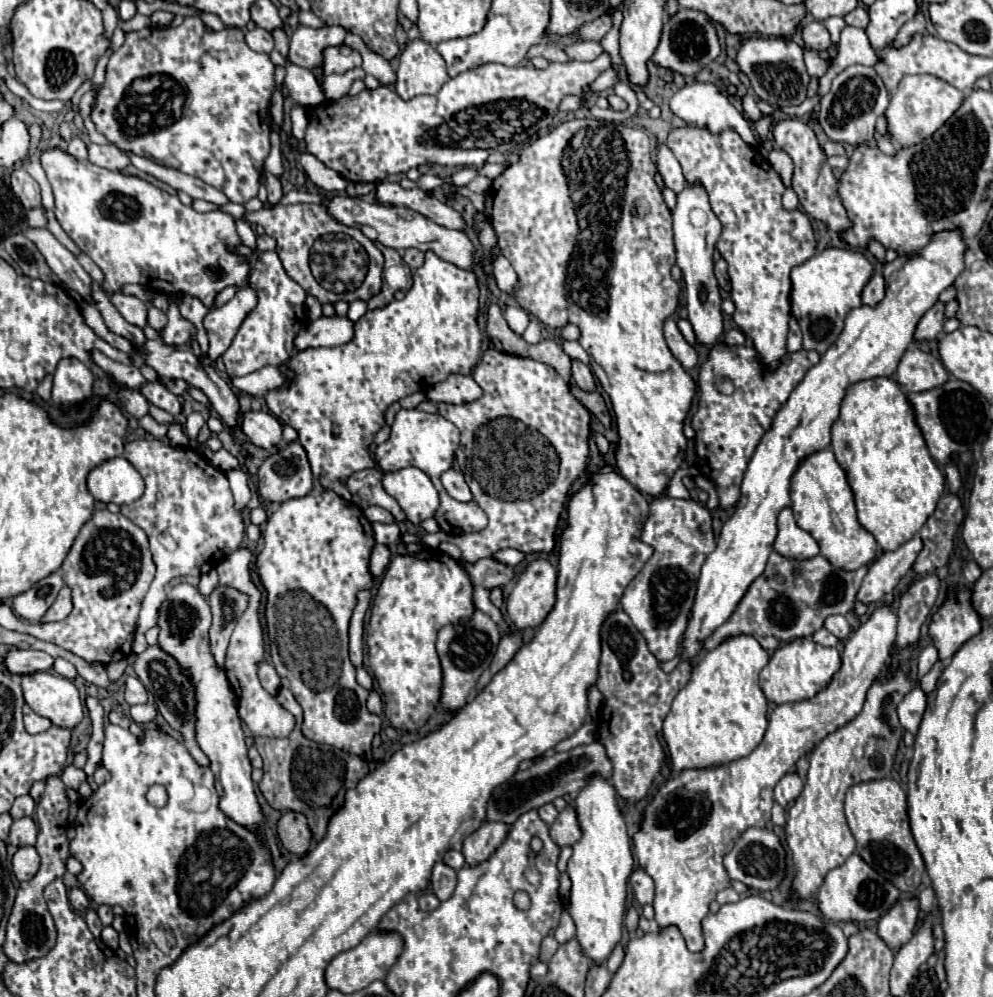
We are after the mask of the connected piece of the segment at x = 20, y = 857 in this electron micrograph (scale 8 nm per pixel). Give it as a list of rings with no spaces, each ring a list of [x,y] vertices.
[[[19,848],[13,856],[13,872],[17,880],[29,880],[39,870],[39,854],[35,848]]]

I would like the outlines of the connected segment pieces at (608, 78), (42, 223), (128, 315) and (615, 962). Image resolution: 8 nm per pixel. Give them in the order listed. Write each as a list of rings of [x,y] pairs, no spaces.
[[[609,68],[609,70],[605,70],[605,74],[601,74],[601,76],[591,84],[591,92],[603,92],[603,90],[609,90],[609,88],[613,88],[613,86],[617,84],[617,80],[619,80],[617,70]]]
[[[34,208],[26,212],[26,220],[31,227],[45,227],[47,224],[47,219],[43,208]]]
[[[115,292],[111,296],[111,302],[127,322],[131,322],[131,324],[135,324],[139,328],[143,328],[147,324],[147,304],[141,302],[139,298],[127,296],[123,292]]]
[[[617,944],[617,946],[613,948],[613,954],[609,954],[609,958],[607,958],[607,968],[609,968],[609,972],[613,974],[613,972],[621,966],[621,962],[623,962],[623,948],[621,948],[621,944]]]

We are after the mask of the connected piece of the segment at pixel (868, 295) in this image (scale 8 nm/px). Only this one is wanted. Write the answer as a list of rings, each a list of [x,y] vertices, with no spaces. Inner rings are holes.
[[[877,264],[873,278],[869,280],[869,284],[863,290],[863,304],[877,306],[883,298],[885,298],[885,282],[883,282],[883,274],[881,274],[881,266]]]

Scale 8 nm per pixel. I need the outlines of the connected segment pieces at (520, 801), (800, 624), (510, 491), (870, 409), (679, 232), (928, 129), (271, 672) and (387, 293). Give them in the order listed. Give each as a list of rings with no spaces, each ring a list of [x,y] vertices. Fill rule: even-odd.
[[[599,742],[577,746],[569,752],[561,752],[551,758],[541,758],[531,768],[517,772],[509,782],[501,784],[493,792],[493,798],[487,804],[487,822],[503,822],[511,826],[521,814],[525,814],[531,808],[539,808],[547,802],[553,802],[557,796],[567,796],[567,794],[575,796],[583,788],[587,776],[593,772],[611,778],[611,762],[605,754],[605,748]]]
[[[771,552],[765,572],[749,586],[745,598],[739,602],[733,616],[719,626],[707,640],[703,652],[719,646],[725,638],[735,634],[751,634],[759,640],[759,644],[773,652],[785,642],[791,642],[801,636],[813,636],[823,620],[831,614],[847,614],[853,610],[855,596],[859,592],[863,574],[867,568],[859,570],[843,570],[835,568],[825,556],[815,556],[809,560],[791,560],[777,552]]]
[[[487,350],[472,373],[473,379],[483,390],[479,400],[471,404],[447,406],[439,404],[439,414],[453,422],[461,432],[461,446],[465,454],[463,476],[473,492],[475,502],[483,508],[489,518],[485,530],[477,534],[451,536],[445,532],[423,534],[421,542],[429,548],[437,548],[441,542],[453,542],[461,548],[465,562],[475,562],[485,556],[493,556],[503,548],[517,548],[525,554],[545,552],[555,548],[557,526],[569,500],[573,482],[589,466],[589,436],[591,436],[591,414],[571,394],[565,380],[547,364],[531,358],[519,358],[497,350]],[[485,424],[485,446],[475,446],[477,430]]]
[[[895,378],[861,380],[847,388],[841,402],[841,416],[831,428],[831,450],[847,472],[855,494],[859,524],[875,536],[883,550],[897,550],[901,544],[911,540],[933,514],[941,494],[945,492],[945,476],[933,462],[921,428],[917,426],[913,406]]]
[[[687,186],[681,194],[677,194],[677,206],[673,210],[673,234],[675,234],[677,266],[683,270],[685,280],[689,322],[693,326],[697,344],[711,350],[723,336],[721,294],[717,280],[713,276],[713,252],[715,242],[721,234],[721,224],[709,206],[707,192],[701,186]]]
[[[905,76],[899,82],[897,92],[891,94],[889,98],[889,106],[885,110],[885,118],[887,118],[887,130],[891,134],[891,138],[903,146],[915,146],[921,144],[925,138],[931,138],[951,116],[953,112],[961,106],[965,94],[957,88],[953,88],[951,84],[935,78],[935,76]]]
[[[261,662],[261,666],[259,666],[259,680],[261,680],[263,688],[265,688],[269,694],[277,694],[281,680],[279,680],[275,668],[269,666],[267,662]]]
[[[382,288],[381,294],[377,298],[371,298],[367,304],[369,304],[369,310],[377,310],[377,308],[385,308],[389,302],[394,299],[395,290],[390,288]]]

